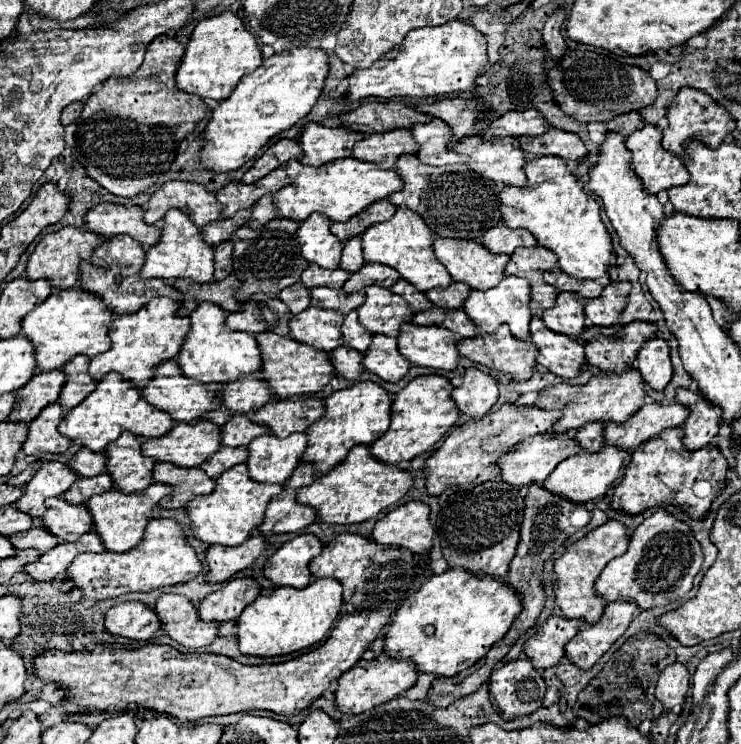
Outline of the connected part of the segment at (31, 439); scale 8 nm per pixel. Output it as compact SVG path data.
M57 402L49 404L39 412L39 416L29 424L27 440L23 442L23 454L35 454L35 452L65 452L71 444L69 438L61 436L57 432L57 424L63 418L63 410Z

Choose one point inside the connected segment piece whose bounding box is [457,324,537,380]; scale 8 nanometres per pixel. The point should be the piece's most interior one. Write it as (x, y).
(502, 351)

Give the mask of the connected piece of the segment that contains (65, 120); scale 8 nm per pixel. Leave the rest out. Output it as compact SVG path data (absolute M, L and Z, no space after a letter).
M75 102L75 104L69 104L67 108L63 108L63 112L61 112L61 124L67 126L67 124L75 122L81 116L81 110L83 110L81 102Z

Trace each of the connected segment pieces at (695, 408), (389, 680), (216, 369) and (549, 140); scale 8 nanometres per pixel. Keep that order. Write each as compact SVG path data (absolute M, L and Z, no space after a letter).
M677 388L677 402L689 406L691 414L685 422L683 444L689 450L699 450L707 446L719 432L721 410L713 402L709 402L701 392L693 392L689 388Z
M373 658L367 662L367 666L355 666L355 668L347 670L345 674L341 674L341 678L337 680L335 702L343 712L361 714L379 704L385 704L387 700L401 696L405 690L409 690L415 684L417 676L419 676L417 666L411 660L395 660L395 658L377 660L377 658Z
M203 302L199 304L189 320L191 328L185 336L185 342L179 350L179 356L175 356L179 368L183 374L197 382L231 382L241 376L253 374L261 366L261 354L255 342L255 336L249 332L233 332L227 326L223 326L227 312L221 310L217 304Z
M549 128L541 136L521 136L519 148L531 156L559 156L565 160L579 160L587 156L587 148L581 138L573 132L565 132L559 128Z

